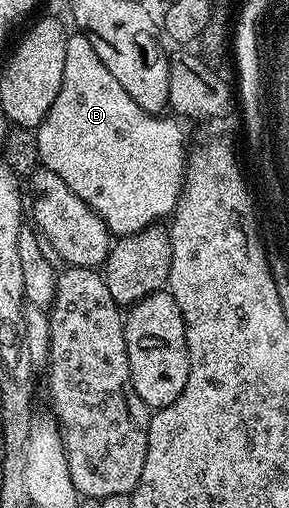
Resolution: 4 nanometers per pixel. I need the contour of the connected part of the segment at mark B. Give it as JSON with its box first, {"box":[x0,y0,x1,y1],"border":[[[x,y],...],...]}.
{"box":[35,33,187,235],"border":[[[70,33],[65,39],[65,47],[67,56],[59,96],[55,96],[55,104],[51,104],[47,116],[35,130],[40,165],[55,172],[55,176],[59,176],[59,180],[79,196],[79,200],[87,203],[105,221],[110,235],[134,234],[168,219],[185,186],[187,146],[185,150],[182,123],[172,117],[148,114],[139,108],[139,104],[127,96],[123,84],[107,72],[103,60],[95,56],[95,48],[91,48],[91,40],[86,34]]]}

